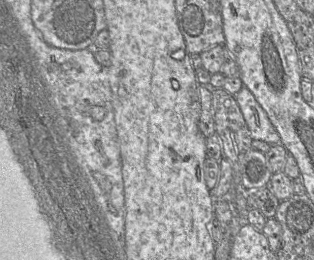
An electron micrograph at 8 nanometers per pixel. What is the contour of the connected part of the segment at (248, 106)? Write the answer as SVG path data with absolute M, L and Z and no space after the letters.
M243 86L234 97L243 114L252 139L265 141L270 145L281 144L278 132L252 92Z

